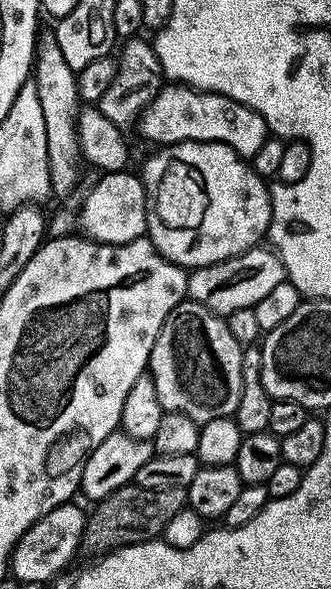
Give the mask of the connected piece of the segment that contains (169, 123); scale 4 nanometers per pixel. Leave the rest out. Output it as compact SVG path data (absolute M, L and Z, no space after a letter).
M242 103L237 107L180 107L180 111L152 111L151 105L148 105L146 110L148 110L148 131L141 136L147 142L156 143L154 145L172 146L184 142L220 143L234 149L241 158L251 159L270 135L265 119L256 110Z

